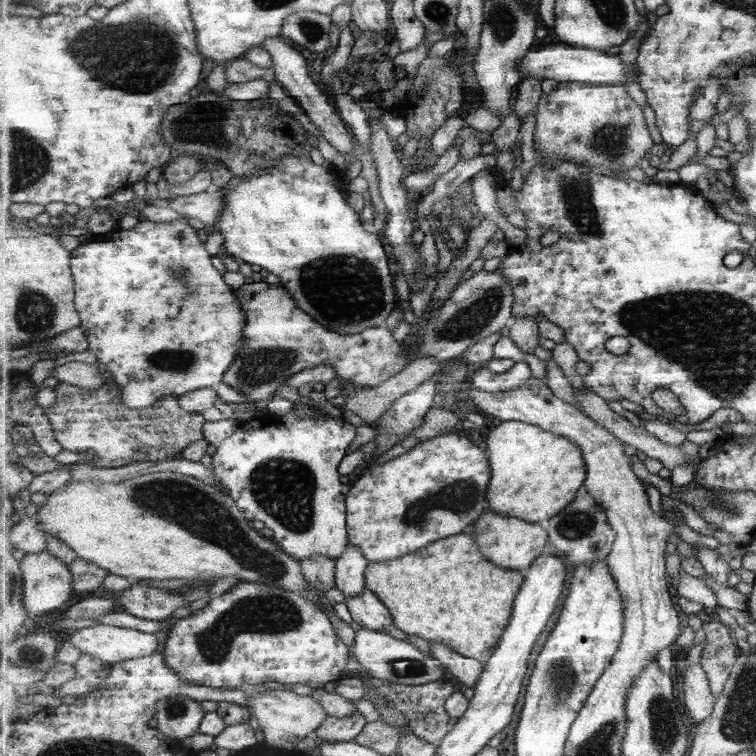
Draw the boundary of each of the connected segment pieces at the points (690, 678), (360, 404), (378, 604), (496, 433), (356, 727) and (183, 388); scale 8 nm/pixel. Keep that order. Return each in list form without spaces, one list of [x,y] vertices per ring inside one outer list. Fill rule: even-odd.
[[[701,663],[688,664],[683,674],[684,702],[690,716],[697,723],[702,723],[711,717],[717,703],[716,696],[712,693],[707,671]]]
[[[433,356],[413,358],[396,376],[381,382],[376,388],[357,389],[349,393],[349,398],[345,400],[343,410],[351,411],[359,416],[367,425],[375,425],[401,396],[405,396],[405,394],[408,394],[411,390],[415,390],[415,388],[428,382],[435,374],[439,374],[444,366],[445,362],[443,360],[433,358]]]
[[[367,588],[359,595],[345,598],[345,603],[352,619],[361,628],[385,632],[385,627],[395,624],[388,605],[376,595],[376,592]]]
[[[503,421],[489,432],[486,440],[492,468],[487,492],[491,512],[533,524],[546,524],[568,508],[584,487],[588,468],[583,450],[569,438],[536,425]]]
[[[355,711],[345,718],[329,716],[315,732],[318,738],[317,742],[353,741],[367,723],[367,718],[359,711]]]
[[[177,218],[167,223],[152,223],[141,219],[130,229],[119,228],[112,231],[111,238],[105,236],[103,240],[91,239],[71,250],[72,273],[76,280],[76,307],[82,320],[80,327],[87,334],[89,350],[96,356],[97,363],[107,371],[110,381],[115,382],[120,389],[120,400],[127,409],[144,410],[153,407],[167,396],[181,397],[203,388],[213,388],[224,380],[229,367],[235,364],[235,359],[241,352],[245,325],[248,322],[245,310],[241,308],[241,302],[237,298],[237,289],[213,266],[212,253],[206,247],[205,240],[201,240],[201,232],[197,232],[197,226],[199,224],[190,218]]]

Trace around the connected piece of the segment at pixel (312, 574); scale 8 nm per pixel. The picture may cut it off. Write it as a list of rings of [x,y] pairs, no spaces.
[[[315,555],[301,561],[304,576],[311,587],[326,591],[336,586],[336,560],[327,555]]]

